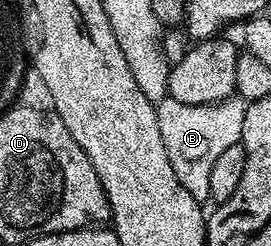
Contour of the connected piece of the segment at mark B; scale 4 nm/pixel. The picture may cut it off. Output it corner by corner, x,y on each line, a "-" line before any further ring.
167,96
156,103
157,123
159,132
163,132
167,160
171,160
175,176
179,176
179,184
191,192
196,202
205,204
210,201
211,168
215,160
226,148
231,148
231,144
241,141
246,105
245,99
240,96
224,98
215,104
183,104

